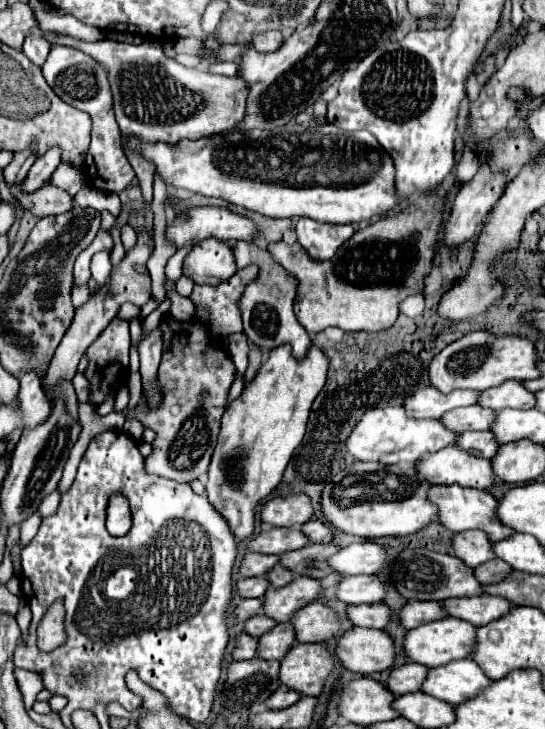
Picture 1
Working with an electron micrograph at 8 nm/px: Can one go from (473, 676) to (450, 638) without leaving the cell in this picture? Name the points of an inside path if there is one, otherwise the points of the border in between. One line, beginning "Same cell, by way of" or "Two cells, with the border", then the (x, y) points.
Two cells, with the border (430, 668), (442, 667), (443, 665), (447, 665), (447, 663), (458, 662), (458, 660), (471, 658)

